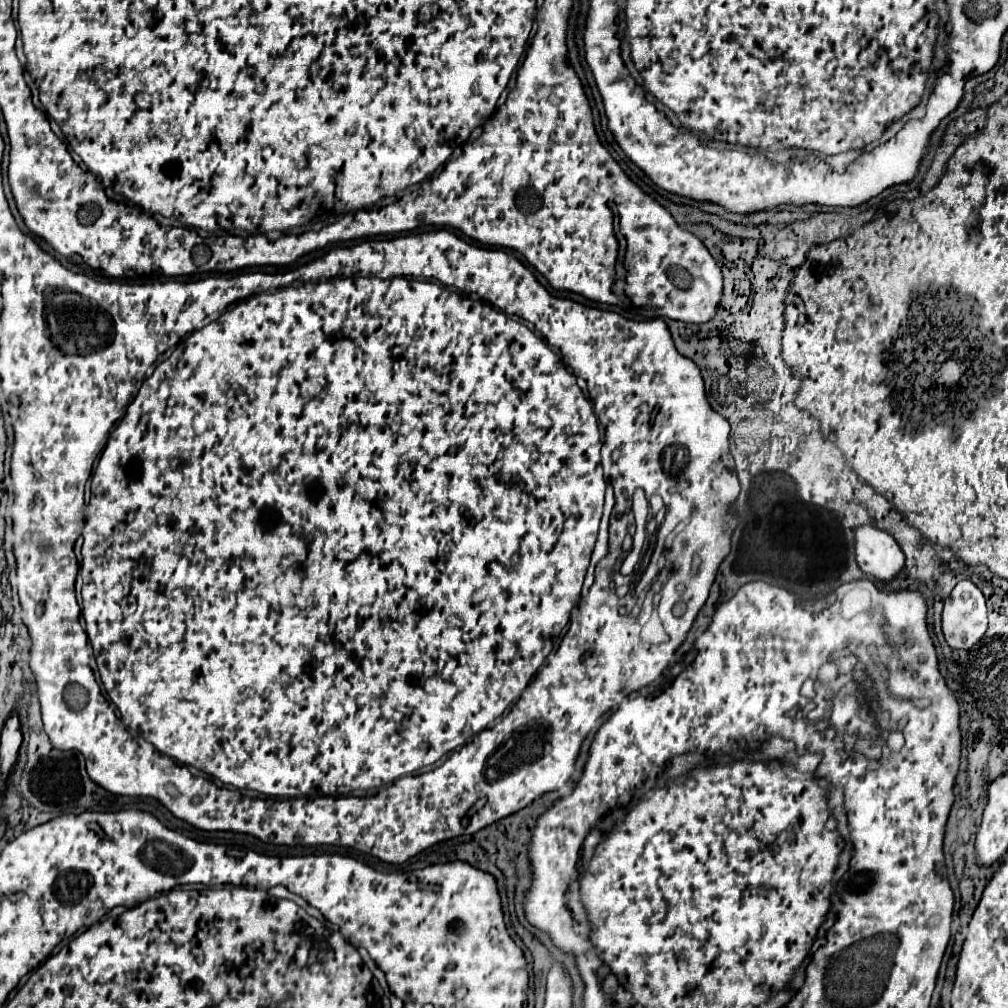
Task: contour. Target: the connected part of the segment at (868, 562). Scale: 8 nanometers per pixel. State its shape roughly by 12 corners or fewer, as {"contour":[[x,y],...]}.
{"contour":[[856,529],[856,561],[884,585],[906,567],[894,537]]}

